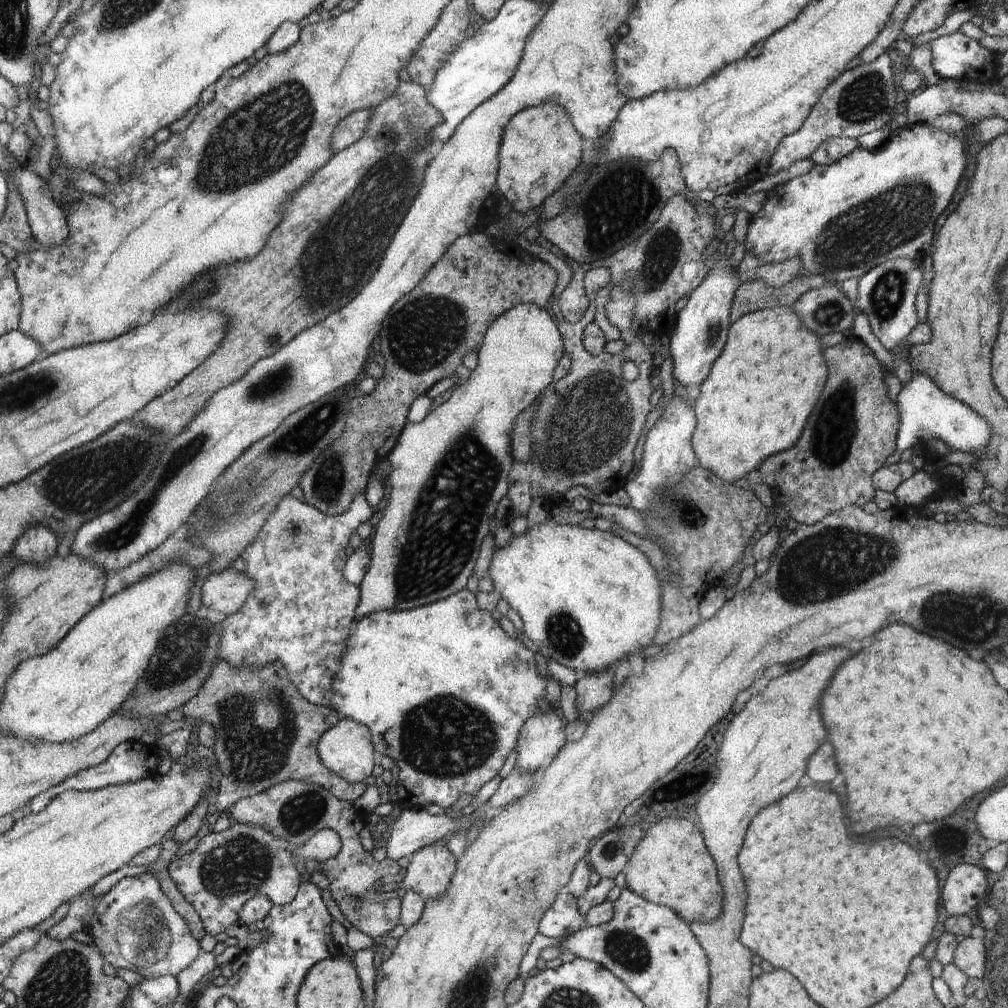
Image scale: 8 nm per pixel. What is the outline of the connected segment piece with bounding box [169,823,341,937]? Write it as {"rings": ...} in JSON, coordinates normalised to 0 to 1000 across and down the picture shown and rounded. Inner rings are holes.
{"rings":[[[231,816],[226,823],[197,829],[197,832],[196,841],[193,844],[170,855],[168,866],[175,881],[185,894],[190,897],[200,912],[204,926],[212,930],[223,925],[226,919],[237,915],[238,903],[252,889],[263,888],[272,898],[276,899],[290,896],[299,879],[298,868],[290,854],[291,847],[301,851],[303,855],[308,853],[325,854],[334,849],[338,843],[338,834],[328,822],[313,825],[302,838],[289,837],[262,821],[241,816]]]}

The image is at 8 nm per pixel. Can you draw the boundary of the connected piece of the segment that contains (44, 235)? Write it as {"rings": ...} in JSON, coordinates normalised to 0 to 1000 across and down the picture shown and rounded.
{"rings":[[[20,165],[14,177],[25,201],[33,236],[43,246],[50,247],[67,237],[68,225],[46,181],[32,170],[32,167]]]}

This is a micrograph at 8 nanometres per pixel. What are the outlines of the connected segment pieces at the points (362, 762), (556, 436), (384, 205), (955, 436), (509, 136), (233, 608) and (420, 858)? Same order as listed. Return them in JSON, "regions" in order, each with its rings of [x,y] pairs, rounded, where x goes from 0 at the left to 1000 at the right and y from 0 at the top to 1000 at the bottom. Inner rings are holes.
{"regions":[[[[336,714],[336,718],[321,726],[314,744],[321,760],[344,776],[357,777],[369,769],[372,745],[368,738],[368,729],[359,718],[351,714]]],[[[514,233],[510,238],[510,242],[518,246],[522,251],[529,253],[532,257],[546,262],[553,271],[554,279],[549,294],[547,295],[548,304],[546,304],[545,311],[550,314],[554,328],[559,336],[561,344],[561,351],[567,362],[565,368],[560,375],[554,379],[544,381],[538,387],[536,395],[534,396],[533,409],[531,415],[527,418],[527,435],[529,436],[529,452],[523,460],[517,460],[511,457],[508,467],[505,469],[505,478],[503,479],[503,492],[507,498],[506,510],[502,516],[508,520],[513,510],[523,510],[528,497],[533,493],[538,493],[542,500],[543,506],[551,501],[557,500],[559,492],[562,487],[566,484],[581,483],[589,486],[588,489],[595,490],[597,488],[609,489],[616,488],[623,478],[624,467],[628,462],[631,462],[631,442],[637,427],[641,421],[643,411],[648,407],[645,401],[645,394],[650,387],[647,385],[646,366],[648,364],[648,351],[641,348],[639,341],[634,337],[634,331],[627,331],[625,328],[627,320],[627,313],[631,300],[629,299],[626,290],[623,291],[623,283],[610,284],[605,289],[606,298],[601,302],[601,309],[603,310],[603,317],[607,322],[610,322],[616,329],[616,336],[619,337],[620,345],[618,349],[613,352],[607,352],[599,349],[598,351],[588,353],[584,351],[579,345],[577,333],[583,321],[590,317],[591,313],[591,294],[596,286],[606,279],[606,272],[602,266],[591,265],[579,269],[579,285],[584,298],[584,306],[579,311],[579,313],[571,320],[563,319],[557,312],[554,305],[554,299],[558,290],[563,286],[565,267],[558,256],[554,256],[548,250],[538,246],[533,241],[526,241],[522,239],[518,233]],[[620,358],[627,358],[635,366],[635,375],[628,379],[622,379],[617,375],[617,363]]],[[[410,80],[396,81],[394,89],[390,91],[386,97],[383,97],[376,105],[368,108],[367,120],[365,126],[362,128],[361,134],[351,141],[342,150],[333,152],[328,156],[328,159],[316,169],[313,169],[310,173],[310,176],[300,186],[297,186],[294,189],[290,190],[287,197],[279,202],[278,219],[271,227],[268,235],[265,237],[265,242],[258,248],[258,251],[250,257],[244,257],[243,259],[236,259],[235,261],[228,261],[228,264],[214,264],[214,266],[208,266],[206,270],[198,272],[188,284],[185,284],[175,296],[171,297],[165,304],[165,310],[168,312],[175,312],[177,310],[192,310],[192,308],[198,308],[198,306],[204,306],[204,308],[214,308],[218,312],[222,312],[226,315],[226,325],[221,332],[219,342],[215,344],[214,349],[207,353],[203,359],[200,359],[188,373],[185,373],[171,388],[165,389],[160,393],[157,393],[154,397],[151,397],[146,403],[141,405],[141,408],[137,409],[136,413],[130,417],[131,420],[138,422],[139,425],[146,424],[159,432],[165,434],[175,434],[179,432],[187,421],[195,413],[196,409],[202,406],[203,399],[212,392],[217,386],[226,384],[235,378],[238,378],[243,374],[244,369],[259,356],[265,355],[273,351],[276,347],[279,347],[284,341],[287,341],[294,333],[297,333],[302,327],[307,327],[310,323],[317,322],[317,319],[325,316],[325,313],[336,310],[347,298],[353,296],[353,292],[357,292],[357,288],[367,280],[367,276],[373,272],[379,256],[381,256],[381,250],[390,238],[392,231],[401,219],[402,213],[405,211],[407,204],[411,201],[412,195],[416,190],[418,182],[420,181],[420,174],[423,170],[424,161],[429,157],[432,148],[425,149],[425,146],[419,146],[420,139],[426,134],[426,130],[432,127],[435,123],[438,123],[438,119],[437,113],[424,101],[422,97],[422,89],[419,88],[414,82]],[[409,142],[415,142],[416,147],[411,150],[406,145]]],[[[904,369],[904,379],[895,383],[891,391],[891,399],[895,409],[892,411],[894,418],[890,432],[890,446],[888,453],[893,452],[898,446],[906,445],[913,438],[923,436],[933,436],[944,445],[954,448],[968,448],[978,442],[980,438],[980,421],[968,413],[960,403],[954,399],[938,393],[927,379],[917,375],[915,371]]],[[[539,102],[532,106],[514,111],[500,127],[494,153],[494,172],[492,189],[500,194],[514,210],[524,210],[529,206],[536,205],[542,196],[549,193],[560,179],[573,167],[580,140],[575,133],[566,125],[561,110],[551,102]]],[[[230,563],[218,568],[209,568],[199,582],[199,599],[206,603],[211,611],[226,612],[236,608],[250,586],[251,578],[241,569]]],[[[441,835],[424,838],[405,852],[407,857],[403,859],[397,880],[411,883],[423,893],[441,887],[453,859],[453,853]]]]}

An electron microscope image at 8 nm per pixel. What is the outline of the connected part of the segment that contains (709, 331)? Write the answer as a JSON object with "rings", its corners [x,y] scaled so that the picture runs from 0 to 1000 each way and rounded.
{"rings":[[[719,254],[708,262],[696,281],[683,294],[683,302],[672,312],[665,334],[665,348],[669,360],[668,375],[680,385],[686,381],[693,383],[716,351],[726,321],[723,314],[727,299],[734,282],[731,266],[726,265],[724,256]]]}

